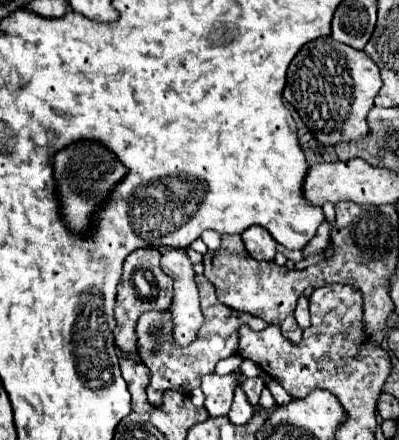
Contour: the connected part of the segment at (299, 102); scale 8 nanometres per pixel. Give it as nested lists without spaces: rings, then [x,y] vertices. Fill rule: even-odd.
[[[319,37],[305,43],[293,57],[283,97],[297,109],[307,129],[323,145],[335,145],[339,139],[349,141],[367,135],[367,113],[381,85],[379,69],[367,53],[333,41],[333,37]]]

